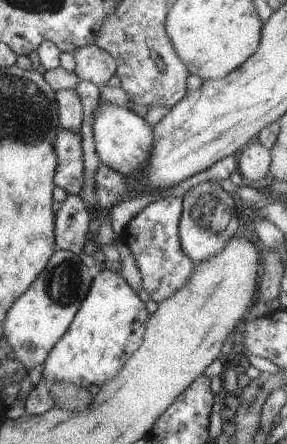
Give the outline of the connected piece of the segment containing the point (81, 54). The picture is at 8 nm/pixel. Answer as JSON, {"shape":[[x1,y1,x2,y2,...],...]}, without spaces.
{"shape":[[96,44,76,48,72,54,75,63,73,72,80,80,101,87,115,74,117,65,113,57]]}

